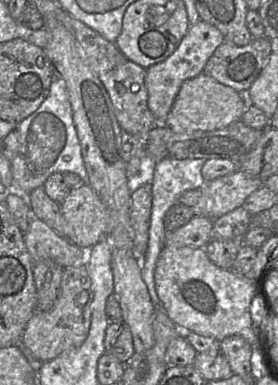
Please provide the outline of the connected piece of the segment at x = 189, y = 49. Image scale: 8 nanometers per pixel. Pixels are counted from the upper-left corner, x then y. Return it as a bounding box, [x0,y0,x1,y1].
[144,21,224,123]

